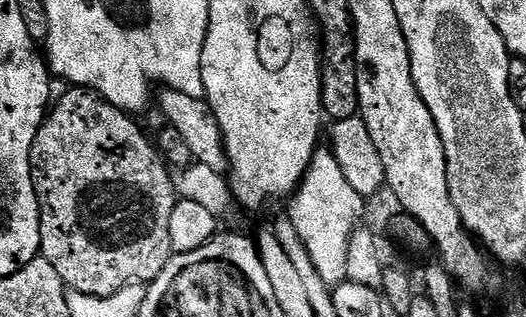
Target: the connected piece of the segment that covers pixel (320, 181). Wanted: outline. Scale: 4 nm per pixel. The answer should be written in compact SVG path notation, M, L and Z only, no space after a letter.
M330 149L316 150L302 183L295 188L289 202L291 202L291 212L289 212L291 223L297 229L321 281L325 281L332 289L348 282L349 241L356 227L360 226L362 219L359 218L363 215L365 199L357 193L357 189L353 189L353 185L349 185L349 181L345 181L345 173L341 173L341 165L337 165L337 157Z

